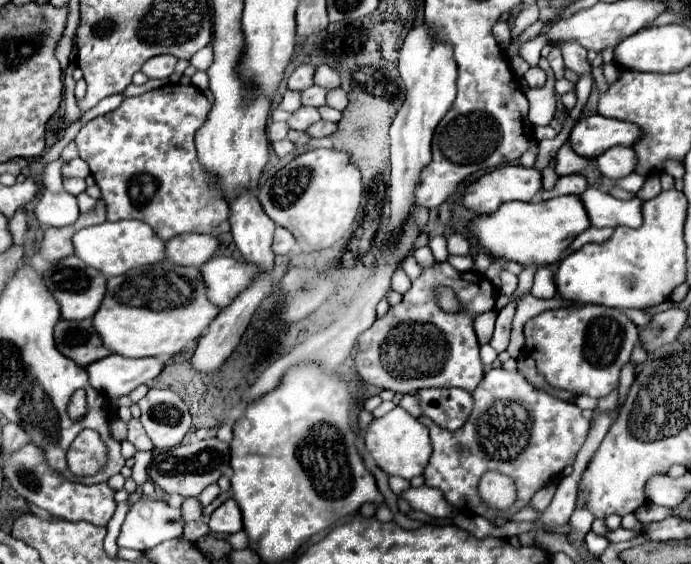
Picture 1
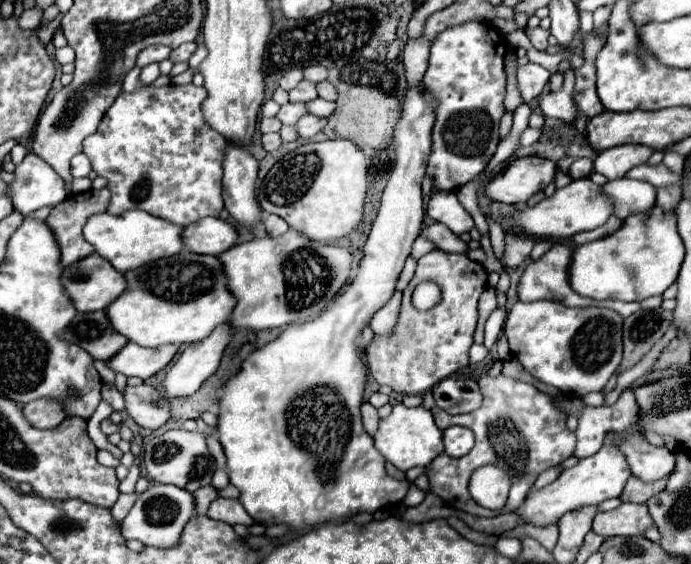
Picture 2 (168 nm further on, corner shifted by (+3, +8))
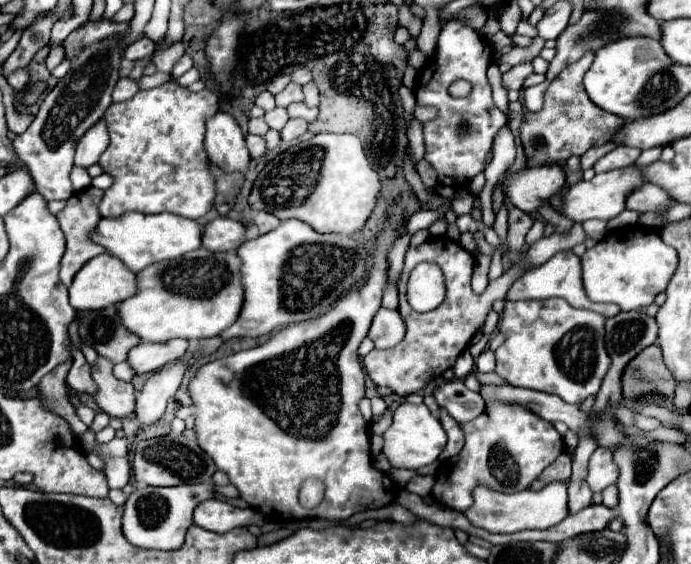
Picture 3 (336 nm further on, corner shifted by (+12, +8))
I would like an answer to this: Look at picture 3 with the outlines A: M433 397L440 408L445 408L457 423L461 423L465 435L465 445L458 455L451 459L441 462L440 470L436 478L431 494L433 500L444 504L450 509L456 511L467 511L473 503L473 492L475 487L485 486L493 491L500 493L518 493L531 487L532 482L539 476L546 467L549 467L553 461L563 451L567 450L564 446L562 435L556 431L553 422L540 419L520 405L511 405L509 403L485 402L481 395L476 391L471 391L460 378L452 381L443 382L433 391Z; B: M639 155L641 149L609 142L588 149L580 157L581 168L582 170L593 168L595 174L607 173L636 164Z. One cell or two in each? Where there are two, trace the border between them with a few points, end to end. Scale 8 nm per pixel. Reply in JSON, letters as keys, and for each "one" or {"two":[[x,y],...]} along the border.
{"A":{"two":[[487,402],[478,416],[461,424]]},"B":{"two":[[617,146],[604,154],[593,165],[593,168]]}}

